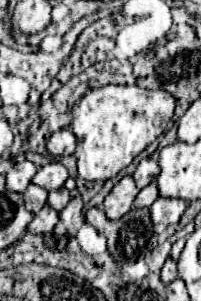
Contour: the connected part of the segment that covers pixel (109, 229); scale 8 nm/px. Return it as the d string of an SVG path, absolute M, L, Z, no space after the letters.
M90 208L86 212L86 222L108 238L108 252L118 264L138 260L154 234L148 208L130 210L120 220L108 220L102 208Z

